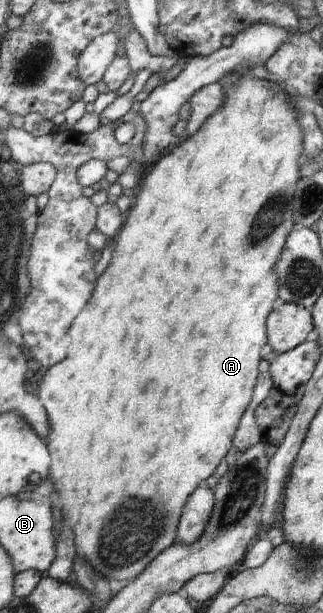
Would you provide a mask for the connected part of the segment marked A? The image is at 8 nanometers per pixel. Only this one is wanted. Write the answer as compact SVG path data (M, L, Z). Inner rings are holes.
M243 69L242 75L239 77L236 84L230 82L223 82L224 90L226 93L225 105L219 112L214 116L211 116L204 124L203 127L195 135L187 136L187 140L184 144L179 147L170 148L164 153L160 159L156 160L153 164L153 169L143 181L140 182L139 186L136 187L136 193L138 199L136 200L135 206L128 211L126 223L119 231L117 240L117 250L113 254L113 262L111 266L105 270L105 274L101 274L96 281L97 290L93 292L93 302L89 302L89 306L85 306L85 310L81 310L81 314L77 316L77 322L73 322L73 344L69 346L69 358L53 368L49 368L49 372L45 373L45 378L41 382L41 392L39 392L39 398L41 402L45 402L45 410L49 410L49 422L53 422L53 430L49 430L49 450L53 450L53 474L51 474L51 482L59 494L59 508L61 512L65 514L63 516L63 524L65 524L72 532L75 532L74 536L76 540L76 548L78 556L86 563L89 564L96 572L99 572L104 578L108 580L128 580L135 581L152 563L160 557L165 550L168 550L177 542L178 531L180 528L180 521L184 514L185 506L188 505L189 498L196 493L196 489L200 488L201 482L205 482L207 478L211 478L213 474L216 474L218 467L224 462L229 448L233 445L233 436L237 432L237 426L243 419L243 414L247 411L247 406L251 404L251 398L253 398L253 388L257 384L260 378L259 373L259 362L263 359L261 356L261 350L263 346L268 344L268 324L269 314L273 312L275 308L275 302L277 302L277 292L280 292L280 280L279 275L275 274L276 265L280 262L281 254L285 249L288 242L288 237L291 232L296 228L293 219L293 200L295 199L296 187L301 180L301 168L304 160L304 130L300 126L300 115L292 102L292 99L288 96L287 88L283 88L285 85L281 80L271 83L262 79L257 79L256 76L251 74L251 69Z

